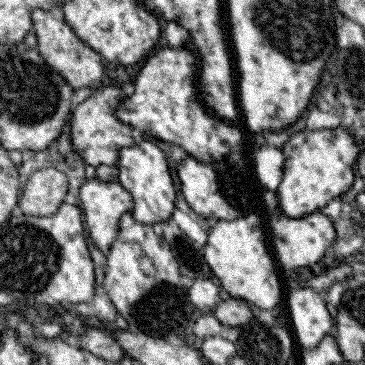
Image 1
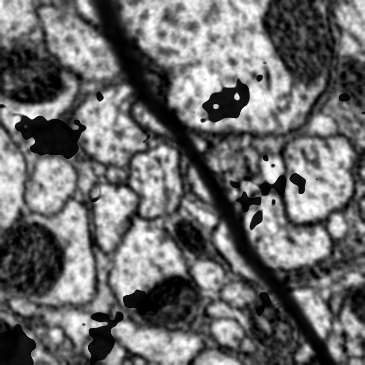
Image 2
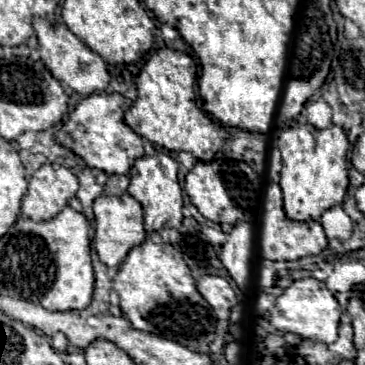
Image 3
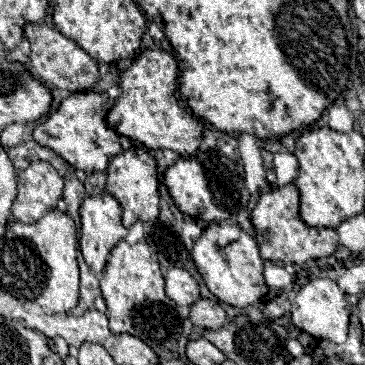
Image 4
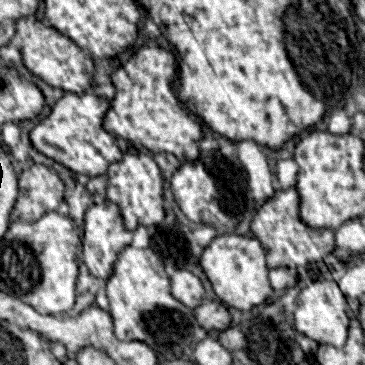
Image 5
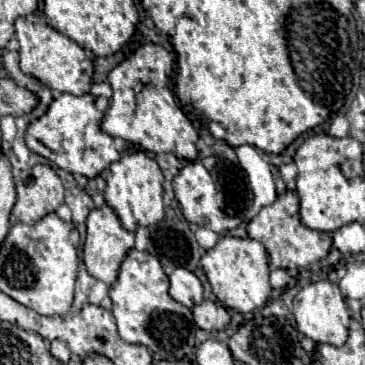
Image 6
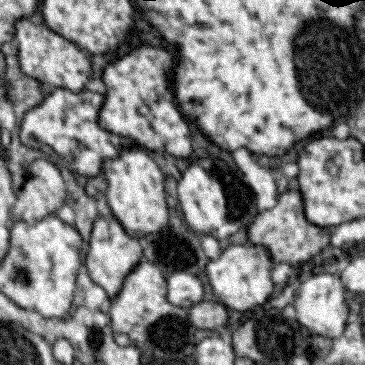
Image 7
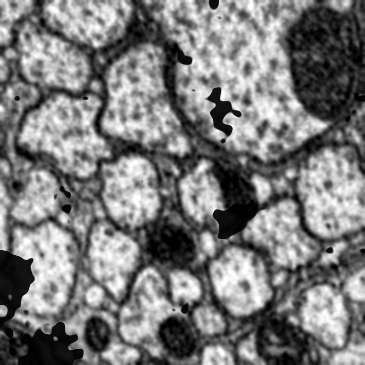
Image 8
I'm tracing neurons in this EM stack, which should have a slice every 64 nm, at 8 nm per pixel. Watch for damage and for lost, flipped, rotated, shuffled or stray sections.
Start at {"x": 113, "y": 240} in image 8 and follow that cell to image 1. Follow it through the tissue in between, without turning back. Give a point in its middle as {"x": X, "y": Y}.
{"x": 104, "y": 202}

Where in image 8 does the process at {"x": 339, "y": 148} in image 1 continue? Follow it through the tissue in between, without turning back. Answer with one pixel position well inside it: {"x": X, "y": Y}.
{"x": 337, "y": 202}

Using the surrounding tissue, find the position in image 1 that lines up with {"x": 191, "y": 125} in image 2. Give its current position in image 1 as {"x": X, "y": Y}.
{"x": 221, "y": 114}

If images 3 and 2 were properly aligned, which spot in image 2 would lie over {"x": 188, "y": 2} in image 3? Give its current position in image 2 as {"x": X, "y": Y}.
{"x": 146, "y": 18}

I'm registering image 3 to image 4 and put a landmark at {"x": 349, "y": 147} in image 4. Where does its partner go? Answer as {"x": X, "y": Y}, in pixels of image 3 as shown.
{"x": 328, "y": 145}

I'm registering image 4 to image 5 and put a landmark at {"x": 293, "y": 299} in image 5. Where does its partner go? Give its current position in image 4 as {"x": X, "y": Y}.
{"x": 291, "y": 297}

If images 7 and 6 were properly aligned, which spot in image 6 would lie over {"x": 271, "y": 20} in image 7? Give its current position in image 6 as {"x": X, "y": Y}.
{"x": 260, "y": 10}

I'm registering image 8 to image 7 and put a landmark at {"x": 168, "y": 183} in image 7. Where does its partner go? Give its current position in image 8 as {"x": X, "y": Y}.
{"x": 166, "y": 180}

